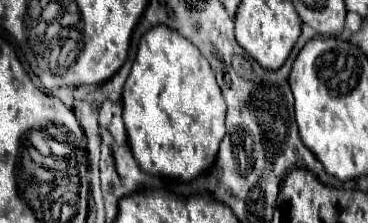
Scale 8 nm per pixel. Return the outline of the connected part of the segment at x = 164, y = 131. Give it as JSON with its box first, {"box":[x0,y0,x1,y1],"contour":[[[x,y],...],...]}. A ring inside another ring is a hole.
{"box":[122,24,226,180],"contour":[[[164,24],[144,34],[122,106],[128,146],[144,172],[192,180],[212,166],[226,134],[226,104],[208,60],[188,38]]]}

